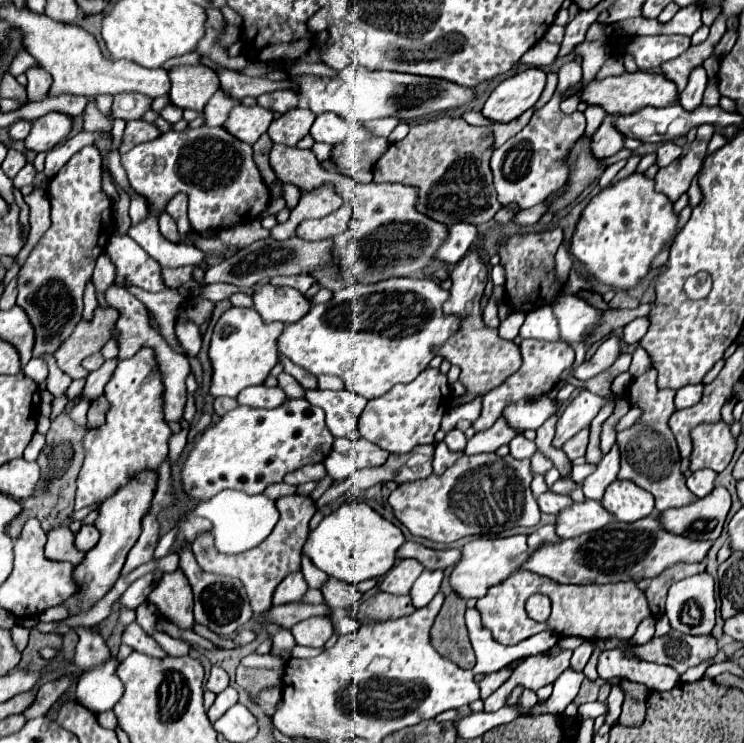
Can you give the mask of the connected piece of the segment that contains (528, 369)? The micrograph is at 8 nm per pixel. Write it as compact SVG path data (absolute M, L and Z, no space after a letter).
M522 340L520 342L520 350L522 350L522 368L512 374L512 378L508 378L508 382L500 384L496 390L488 392L482 400L482 414L480 418L472 424L472 428L476 432L488 430L498 418L502 418L502 412L506 406L518 402L518 400L536 400L544 394L548 394L558 382L564 370L568 370L574 362L574 350L564 344L564 342L540 342L540 340Z

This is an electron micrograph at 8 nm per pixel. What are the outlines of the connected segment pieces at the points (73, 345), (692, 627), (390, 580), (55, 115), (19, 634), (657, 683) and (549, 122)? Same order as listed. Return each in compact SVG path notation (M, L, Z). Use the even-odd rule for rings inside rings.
M96 306L92 320L82 318L76 324L74 332L60 344L60 350L54 352L58 366L72 378L86 378L88 370L82 368L82 360L90 354L100 352L100 348L110 340L110 330L116 318L116 308Z
M702 572L674 582L668 590L666 616L670 620L672 630L680 630L684 634L696 634L696 636L710 634L716 620L716 598L714 598L712 576L708 572ZM688 602L694 602L702 612L700 620L694 620L694 624L682 622L684 606Z
M406 558L388 572L388 576L380 582L380 590L392 592L392 594L410 594L412 584L422 574L422 570L424 566L418 560Z
M48 112L42 118L36 118L32 124L32 132L28 134L26 148L34 152L48 152L58 142L66 140L72 130L72 116L62 112Z
M22 626L12 628L12 642L19 652L22 652L28 644L30 630Z
M622 640L622 648L604 650L598 658L598 676L602 680L610 678L626 678L630 682L640 682L652 690L670 690L680 682L680 674L668 666L646 662L640 658L632 658L630 648L638 648L632 640Z
M568 62L558 70L558 88L556 94L548 104L544 104L540 110L536 110L530 118L530 122L512 136L506 144L494 150L492 154L492 172L494 172L494 186L498 192L500 204L516 202L520 208L532 208L554 190L560 190L566 184L568 178L568 166L564 164L564 158L570 150L570 146L584 134L586 118L582 112L564 114L560 110L560 102L564 100L566 92L576 86L582 80L582 66L576 62Z

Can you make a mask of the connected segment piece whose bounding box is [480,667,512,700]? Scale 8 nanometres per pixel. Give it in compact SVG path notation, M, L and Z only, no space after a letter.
M505 667L494 674L488 674L484 676L484 680L480 682L480 696L482 700L486 700L494 690L498 690L506 680L510 677L512 670L508 667Z

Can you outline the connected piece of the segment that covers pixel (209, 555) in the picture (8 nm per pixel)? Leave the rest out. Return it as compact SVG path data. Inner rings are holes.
M294 494L294 496L278 498L276 508L280 512L280 520L274 526L272 534L260 546L256 546L256 548L248 550L248 552L242 552L242 554L236 554L236 556L228 556L228 554L218 552L210 532L208 534L206 532L198 534L196 542L192 544L192 550L196 554L196 562L200 564L200 568L204 572L232 576L232 578L242 580L242 584L244 584L244 588L248 592L248 600L252 604L254 614L266 612L272 606L272 596L274 596L276 586L288 574L300 570L300 554L302 554L302 546L304 546L304 542L308 538L308 532L310 532L308 524L310 524L310 518L316 512L316 502L310 496Z

